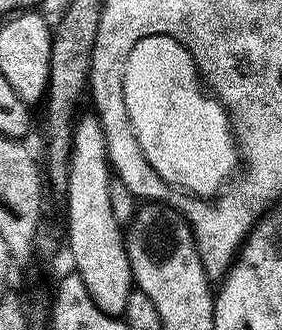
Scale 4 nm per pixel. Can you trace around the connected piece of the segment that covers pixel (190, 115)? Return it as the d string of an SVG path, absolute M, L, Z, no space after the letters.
M155 33L134 43L124 68L124 102L132 130L138 139L138 147L142 147L142 155L146 155L150 167L158 171L167 185L193 197L212 199L237 172L238 146L236 138L232 136L228 111L206 88L190 51L174 38L165 33Z

